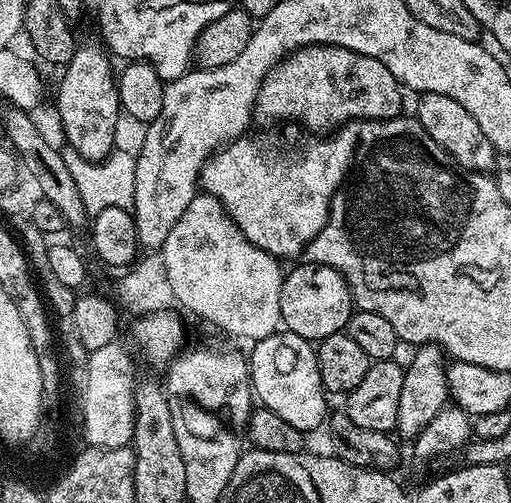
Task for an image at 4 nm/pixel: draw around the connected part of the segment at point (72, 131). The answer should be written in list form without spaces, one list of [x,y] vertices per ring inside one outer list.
[[[97,42],[97,44],[84,44],[81,43],[79,47],[77,47],[76,52],[73,54],[73,57],[70,58],[68,64],[63,65],[62,71],[64,72],[60,76],[60,85],[56,88],[56,116],[60,119],[60,124],[64,127],[64,136],[68,139],[66,142],[67,147],[76,151],[78,154],[82,156],[82,158],[88,161],[101,161],[107,158],[114,149],[117,147],[116,143],[116,127],[119,126],[120,120],[122,121],[122,109],[120,106],[120,95],[118,94],[118,90],[116,89],[118,80],[114,75],[114,68],[112,72],[112,63],[114,63],[113,57],[109,55],[106,51],[106,48],[103,43]]]

